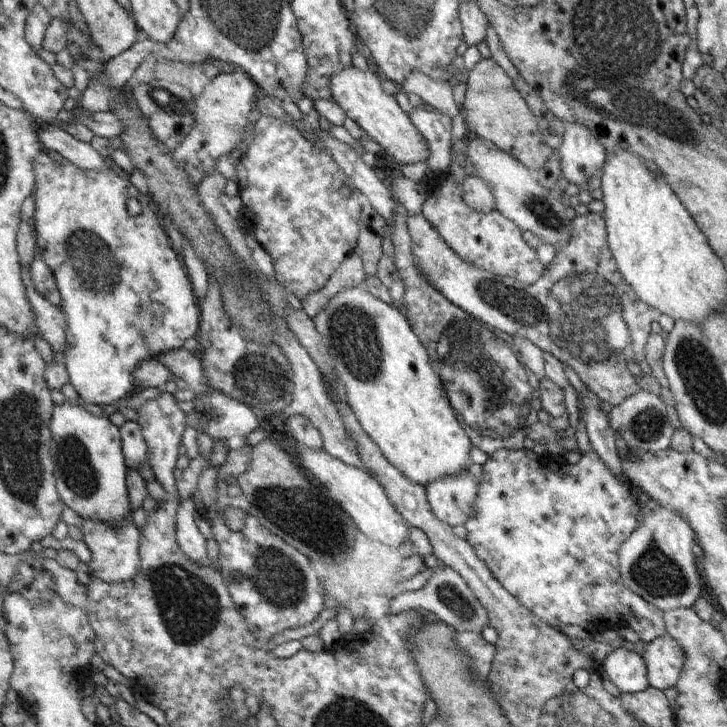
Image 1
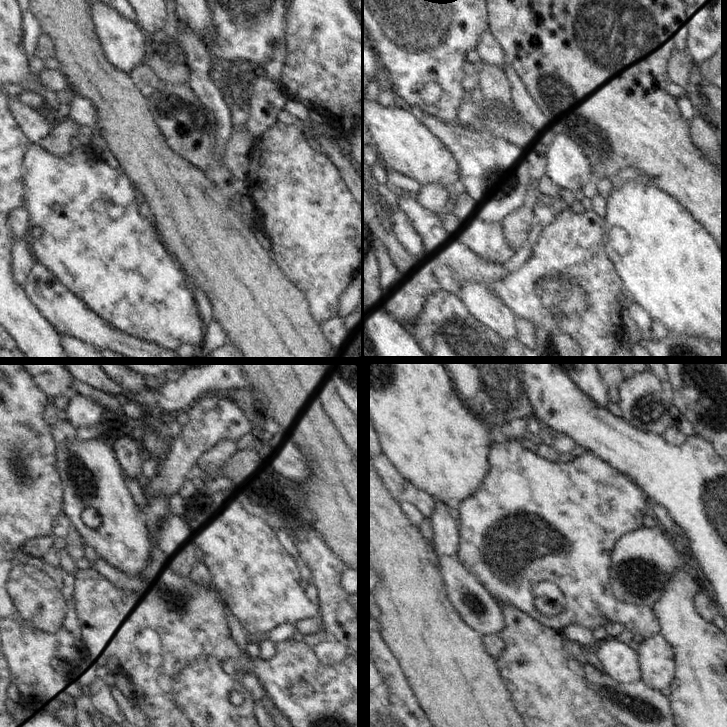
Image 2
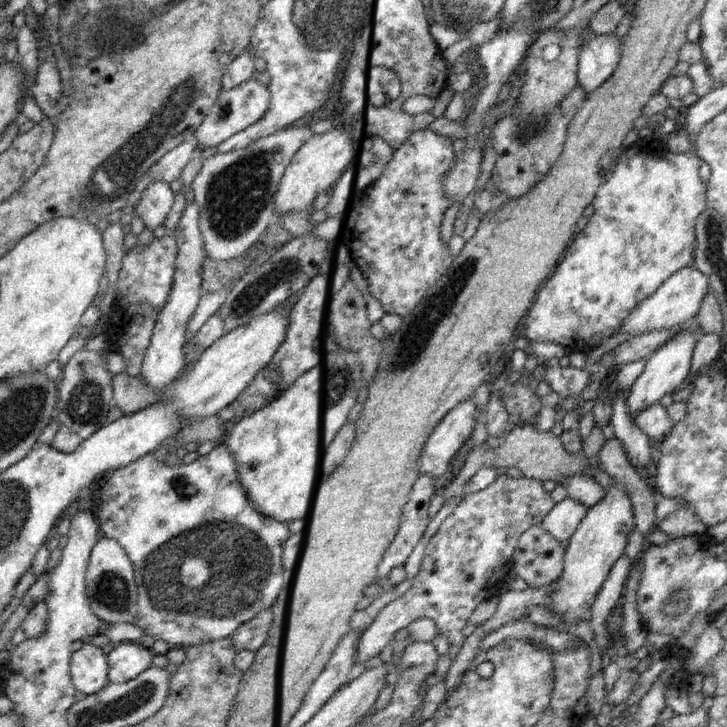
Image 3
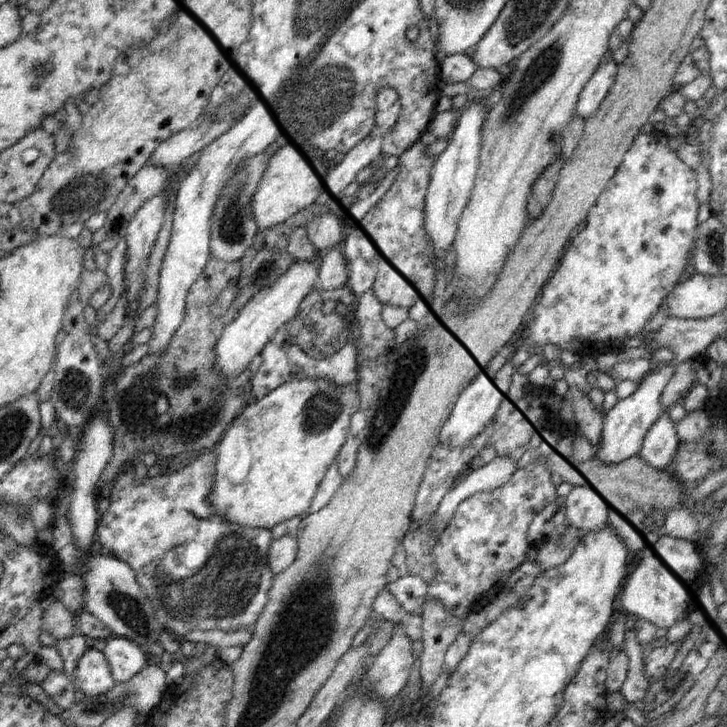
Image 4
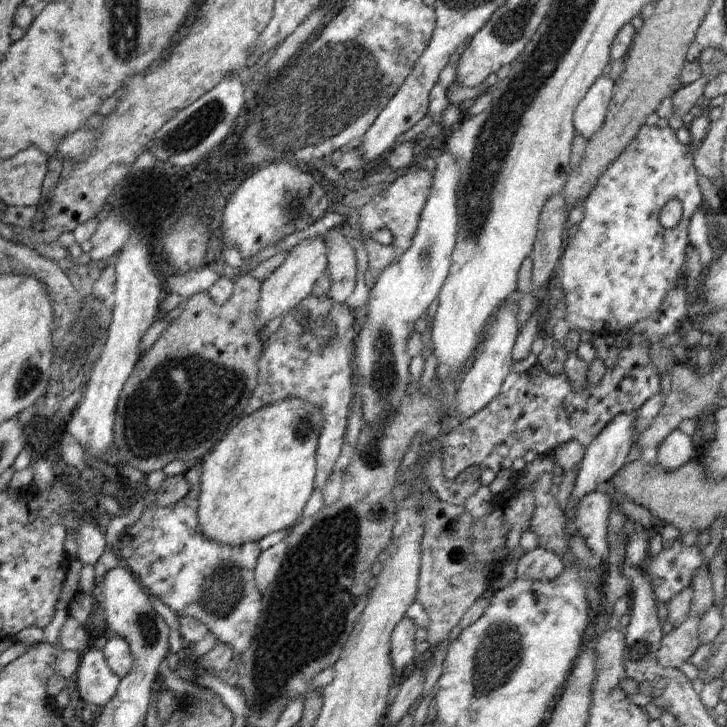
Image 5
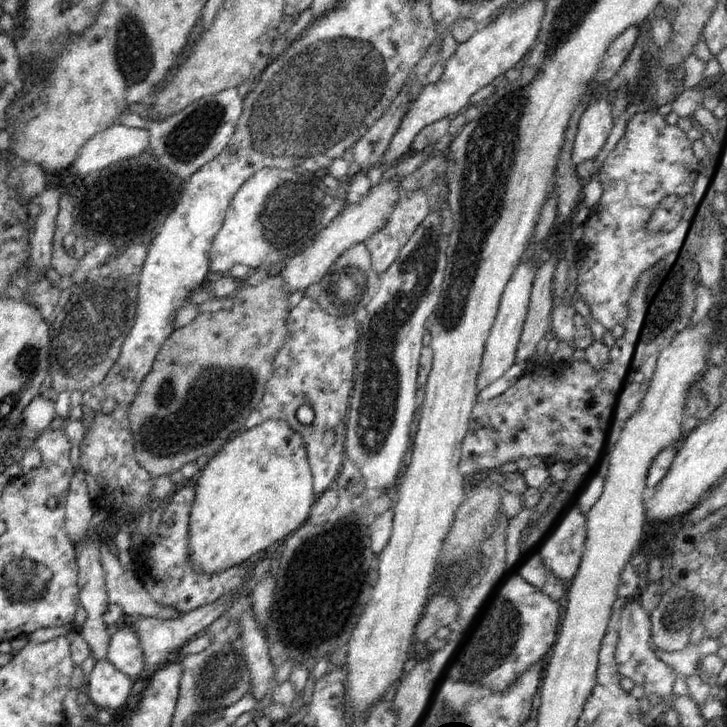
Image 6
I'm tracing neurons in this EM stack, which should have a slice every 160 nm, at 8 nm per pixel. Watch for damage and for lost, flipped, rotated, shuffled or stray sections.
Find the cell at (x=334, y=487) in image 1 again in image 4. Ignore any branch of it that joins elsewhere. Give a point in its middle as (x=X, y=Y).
(x=476, y=406)

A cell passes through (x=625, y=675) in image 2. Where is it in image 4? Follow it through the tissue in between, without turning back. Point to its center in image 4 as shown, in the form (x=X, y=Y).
(x=124, y=657)

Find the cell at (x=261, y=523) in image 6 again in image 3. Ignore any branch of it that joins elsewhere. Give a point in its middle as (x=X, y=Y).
(x=294, y=454)

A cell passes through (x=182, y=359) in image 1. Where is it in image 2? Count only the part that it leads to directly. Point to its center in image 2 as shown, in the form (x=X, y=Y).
(x=70, y=316)

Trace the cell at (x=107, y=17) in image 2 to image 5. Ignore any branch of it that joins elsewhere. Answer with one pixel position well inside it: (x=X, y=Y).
(x=589, y=117)

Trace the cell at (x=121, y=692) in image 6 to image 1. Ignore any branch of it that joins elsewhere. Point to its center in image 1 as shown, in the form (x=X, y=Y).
(x=663, y=658)

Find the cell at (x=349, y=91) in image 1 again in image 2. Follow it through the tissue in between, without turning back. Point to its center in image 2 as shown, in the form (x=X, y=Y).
(x=404, y=145)

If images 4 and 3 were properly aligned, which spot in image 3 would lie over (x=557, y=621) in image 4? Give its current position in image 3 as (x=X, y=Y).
(x=546, y=626)

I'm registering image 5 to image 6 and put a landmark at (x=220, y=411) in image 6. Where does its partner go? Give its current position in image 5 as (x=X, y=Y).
(x=216, y=409)

